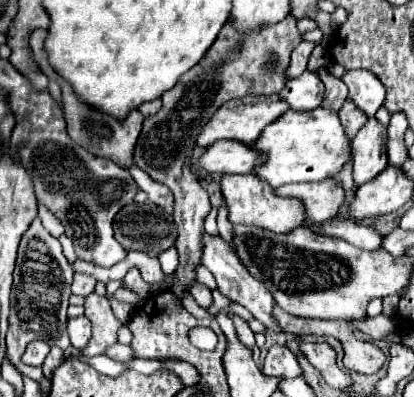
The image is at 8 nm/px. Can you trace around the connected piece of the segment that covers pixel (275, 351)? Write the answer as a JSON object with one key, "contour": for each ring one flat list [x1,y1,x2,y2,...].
{"contour":[[271,348,261,370,265,376,277,376,277,378,301,376,301,368,297,364,297,358,287,348]]}

